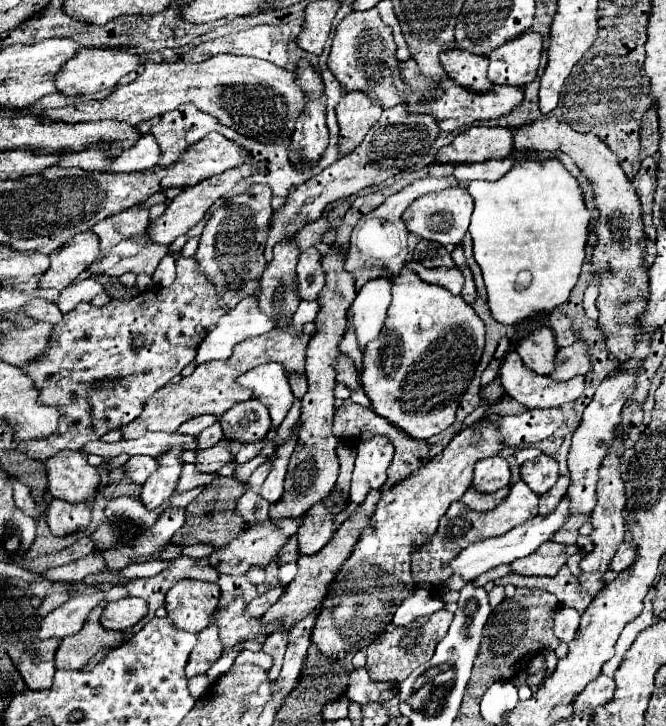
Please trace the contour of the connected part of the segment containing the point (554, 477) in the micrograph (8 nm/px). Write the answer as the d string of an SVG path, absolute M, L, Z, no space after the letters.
M540 455L534 461L526 461L520 467L520 475L522 481L538 495L544 495L556 481L558 481L558 461L548 457L548 455Z

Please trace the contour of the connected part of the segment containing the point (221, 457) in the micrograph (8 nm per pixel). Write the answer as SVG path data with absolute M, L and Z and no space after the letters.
M220 441L208 449L196 451L196 469L200 473L216 473L228 461L232 461L232 457L230 457L228 445L224 445L224 441Z

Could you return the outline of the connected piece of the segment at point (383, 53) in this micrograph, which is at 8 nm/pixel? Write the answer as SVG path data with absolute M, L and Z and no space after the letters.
M376 9L354 11L340 21L332 41L332 51L328 55L328 67L344 91L362 91L364 95L376 99L382 109L404 103L412 89L404 83L400 75L400 61L396 59L396 43L392 39L392 29L380 21Z

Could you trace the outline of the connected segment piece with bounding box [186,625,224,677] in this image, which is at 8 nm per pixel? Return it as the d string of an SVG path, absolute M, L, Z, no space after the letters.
M208 625L198 633L198 645L192 649L188 665L186 665L186 677L196 677L206 673L222 655L222 643L218 637L216 625Z

